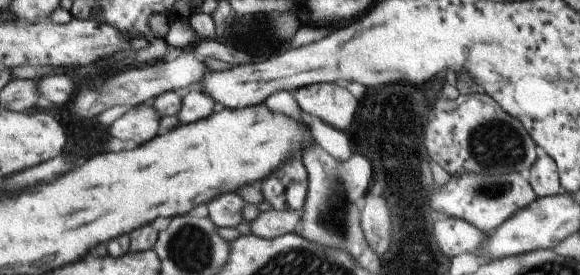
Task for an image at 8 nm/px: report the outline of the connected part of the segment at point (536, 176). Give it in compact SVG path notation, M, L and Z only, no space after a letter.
M548 155L536 157L525 177L537 198L561 192L556 164Z

